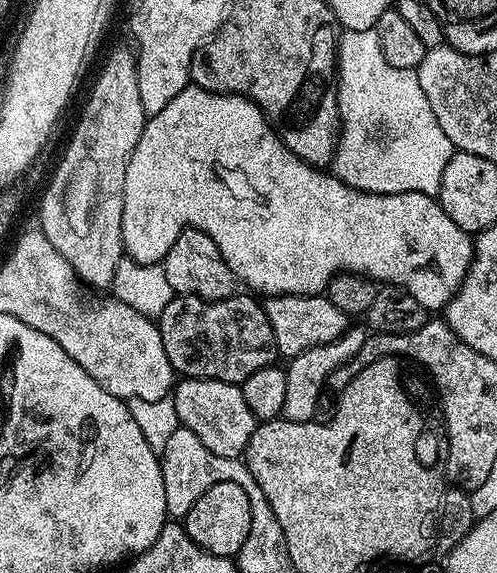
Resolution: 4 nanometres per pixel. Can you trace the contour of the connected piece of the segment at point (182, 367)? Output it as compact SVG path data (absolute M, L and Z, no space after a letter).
M236 293L221 301L205 301L192 295L172 294L169 305L157 316L157 326L161 333L161 345L165 345L165 357L169 357L176 376L188 379L216 379L240 385L257 369L272 366L280 358L277 337L273 337L273 325L265 313L263 303L254 294Z

